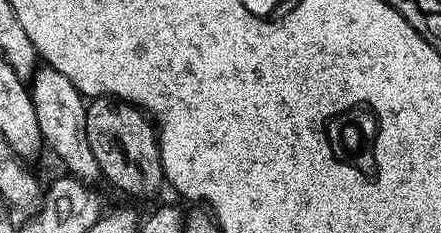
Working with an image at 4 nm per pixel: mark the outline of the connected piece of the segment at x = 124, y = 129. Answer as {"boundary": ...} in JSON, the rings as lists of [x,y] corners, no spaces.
{"boundary":[[[96,97],[88,103],[86,109],[86,141],[90,141],[90,150],[100,166],[100,174],[109,179],[120,191],[133,195],[136,199],[148,199],[160,191],[160,186],[165,186],[164,170],[160,160],[160,141],[154,124],[140,108],[124,99],[111,97]]]}

